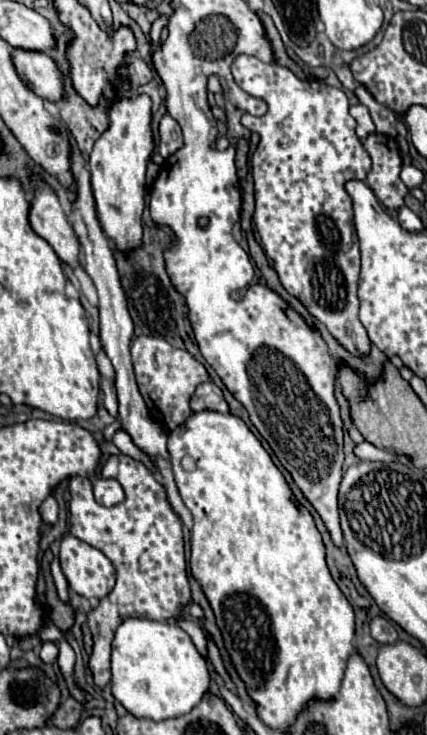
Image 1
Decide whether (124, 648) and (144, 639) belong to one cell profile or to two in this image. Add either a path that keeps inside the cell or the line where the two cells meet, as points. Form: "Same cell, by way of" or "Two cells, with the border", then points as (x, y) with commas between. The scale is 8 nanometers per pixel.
Same cell, by way of (134, 645)

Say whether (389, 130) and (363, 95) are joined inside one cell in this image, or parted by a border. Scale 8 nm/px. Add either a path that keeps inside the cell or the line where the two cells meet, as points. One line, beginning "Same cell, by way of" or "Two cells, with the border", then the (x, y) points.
Same cell, by way of (379, 120), (374, 111)

